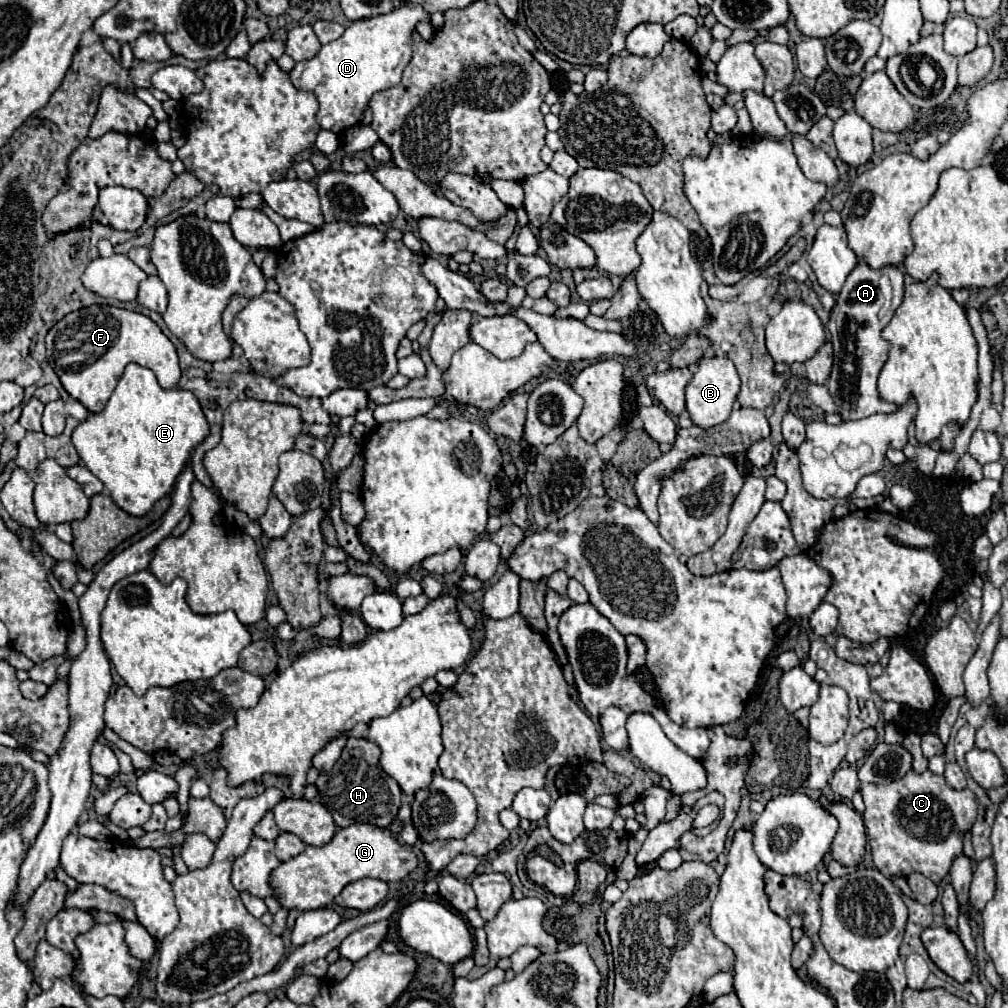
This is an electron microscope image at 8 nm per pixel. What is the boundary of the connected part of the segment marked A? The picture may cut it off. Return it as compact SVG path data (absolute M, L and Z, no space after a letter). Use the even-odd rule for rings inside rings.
M864 259L850 271L846 283L836 299L836 307L830 313L830 333L834 343L834 369L828 379L828 389L838 403L842 419L864 419L876 413L894 413L898 407L878 401L878 373L888 361L890 343L880 337L882 329L890 323L904 297L904 275L896 265L884 265L872 269ZM850 323L856 323L856 331L850 331Z

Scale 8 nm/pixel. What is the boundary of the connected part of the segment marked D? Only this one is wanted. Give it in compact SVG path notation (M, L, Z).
M404 5L386 15L352 21L340 39L322 45L312 59L296 63L290 71L290 81L296 89L316 95L320 103L318 123L322 129L342 133L358 125L364 119L372 95L400 83L402 71L412 59L410 35L418 21L428 19L430 15L420 5Z

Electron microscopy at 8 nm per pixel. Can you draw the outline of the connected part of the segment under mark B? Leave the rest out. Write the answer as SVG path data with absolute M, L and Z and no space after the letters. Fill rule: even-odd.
M716 355L700 357L698 371L686 385L686 411L690 413L692 423L702 429L708 429L726 421L730 417L738 391L740 391L740 377L734 363L728 357L716 357Z

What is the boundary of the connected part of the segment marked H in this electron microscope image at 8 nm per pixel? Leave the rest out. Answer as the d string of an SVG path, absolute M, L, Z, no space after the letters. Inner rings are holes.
M348 737L348 743L332 767L330 773L322 773L316 779L320 803L332 813L338 827L348 827L354 823L372 823L378 827L388 827L398 809L402 791L398 783L380 767L380 747L368 739Z

